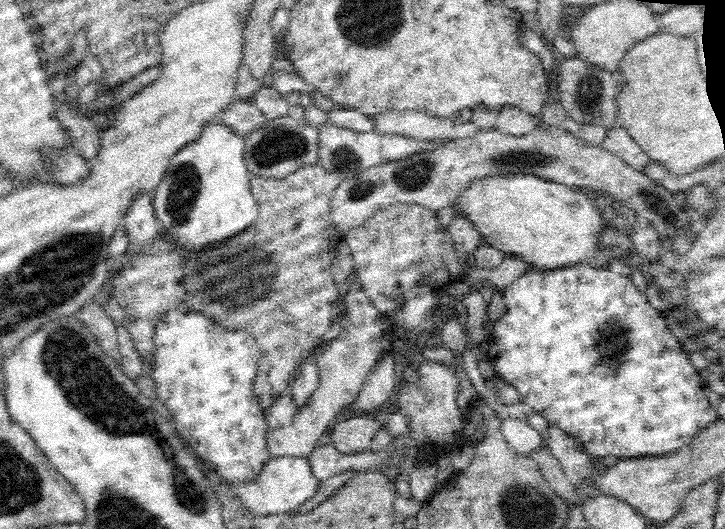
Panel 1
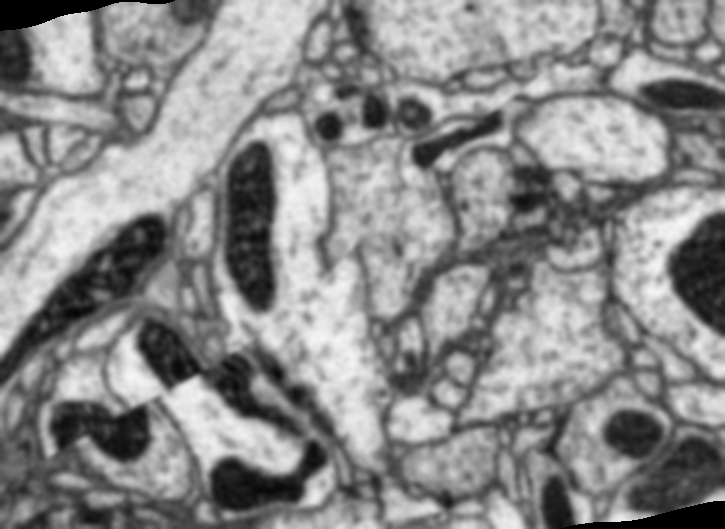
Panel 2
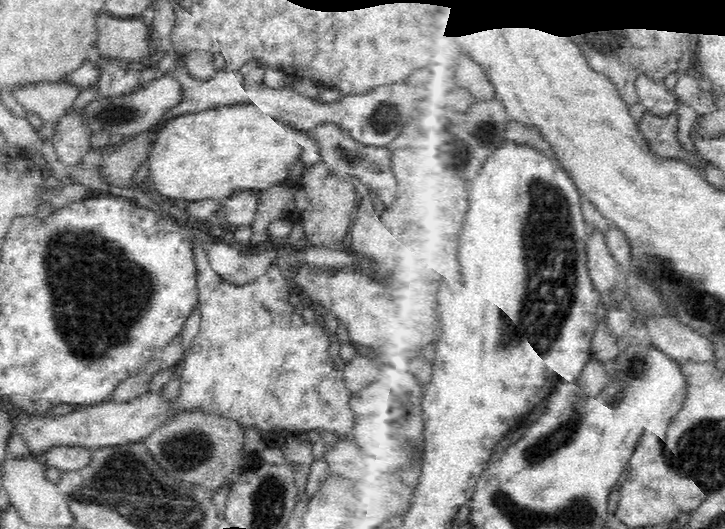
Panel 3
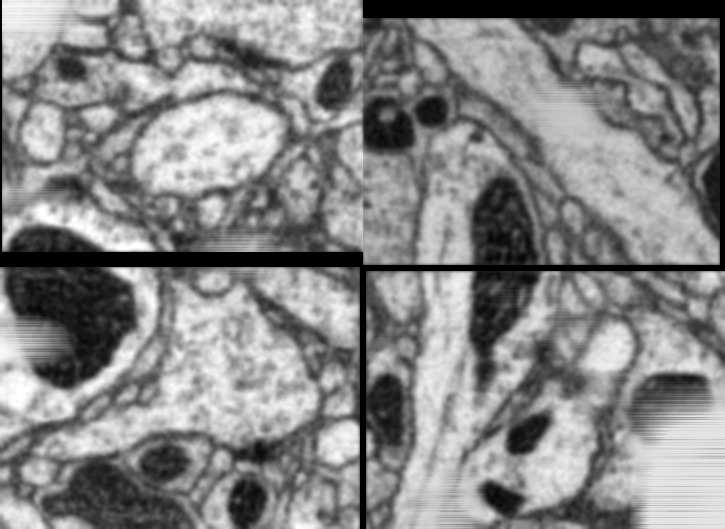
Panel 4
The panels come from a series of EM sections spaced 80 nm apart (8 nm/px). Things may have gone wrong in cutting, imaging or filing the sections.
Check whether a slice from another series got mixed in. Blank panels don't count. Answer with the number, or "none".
none

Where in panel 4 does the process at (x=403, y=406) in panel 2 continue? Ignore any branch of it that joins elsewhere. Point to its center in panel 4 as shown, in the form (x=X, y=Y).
(x=338, y=440)

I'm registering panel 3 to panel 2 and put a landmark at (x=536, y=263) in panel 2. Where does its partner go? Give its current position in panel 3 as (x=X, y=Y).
(x=273, y=278)

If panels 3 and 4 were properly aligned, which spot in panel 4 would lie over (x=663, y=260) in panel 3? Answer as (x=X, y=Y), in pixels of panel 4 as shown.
(x=612, y=230)

